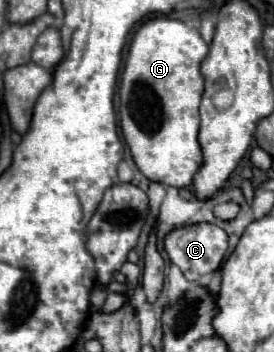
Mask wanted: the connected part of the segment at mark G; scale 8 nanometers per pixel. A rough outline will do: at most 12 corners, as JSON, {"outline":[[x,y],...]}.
{"outline":[[175,18],[131,40],[119,118],[137,168],[189,188],[209,46]]}

